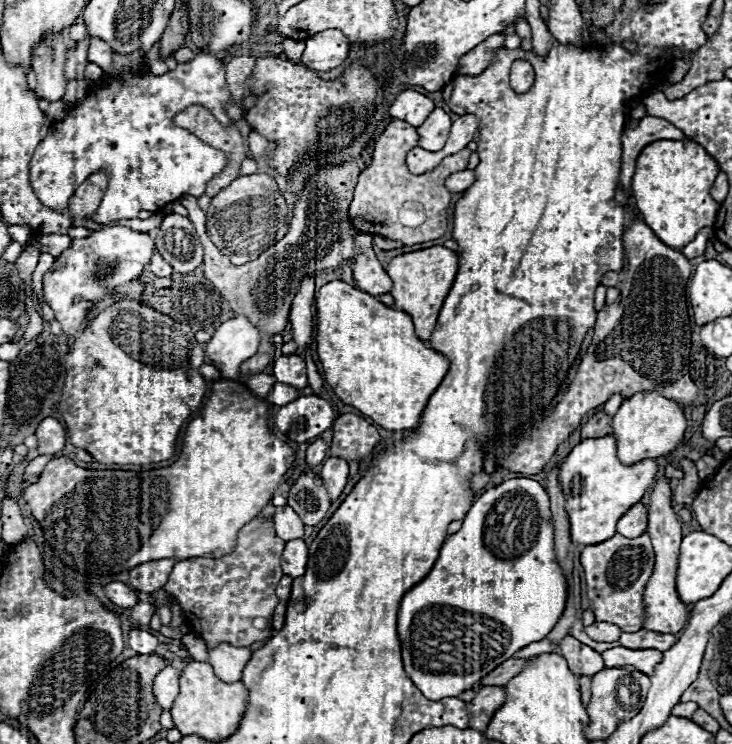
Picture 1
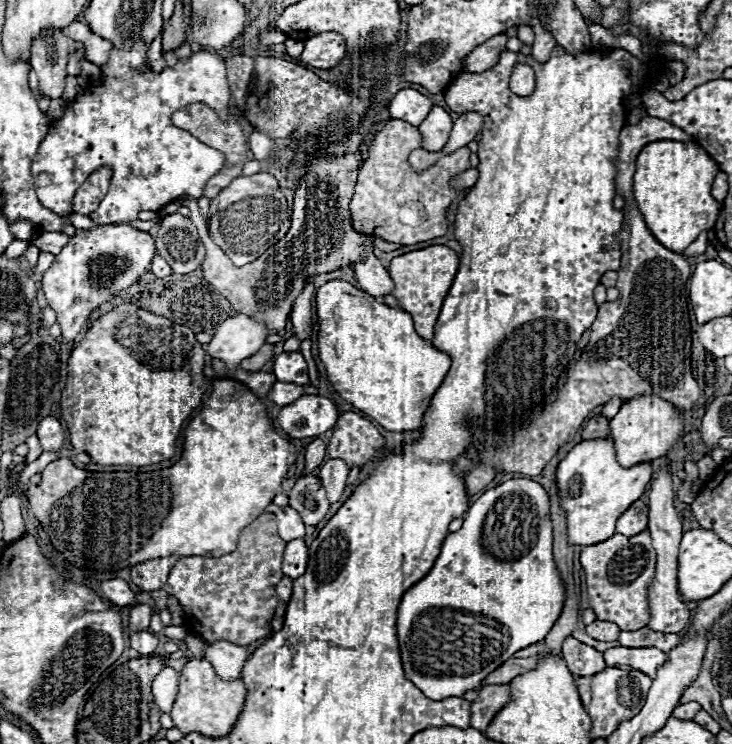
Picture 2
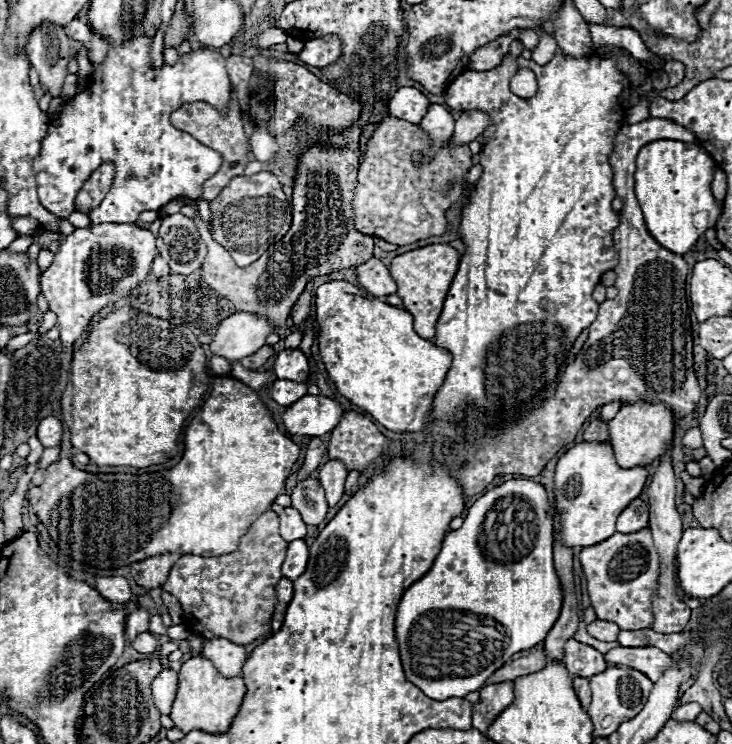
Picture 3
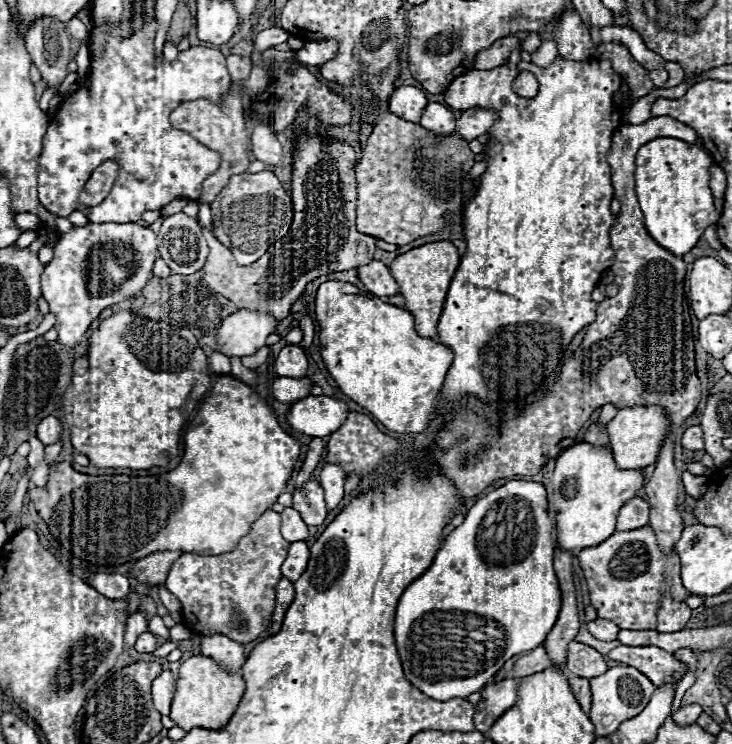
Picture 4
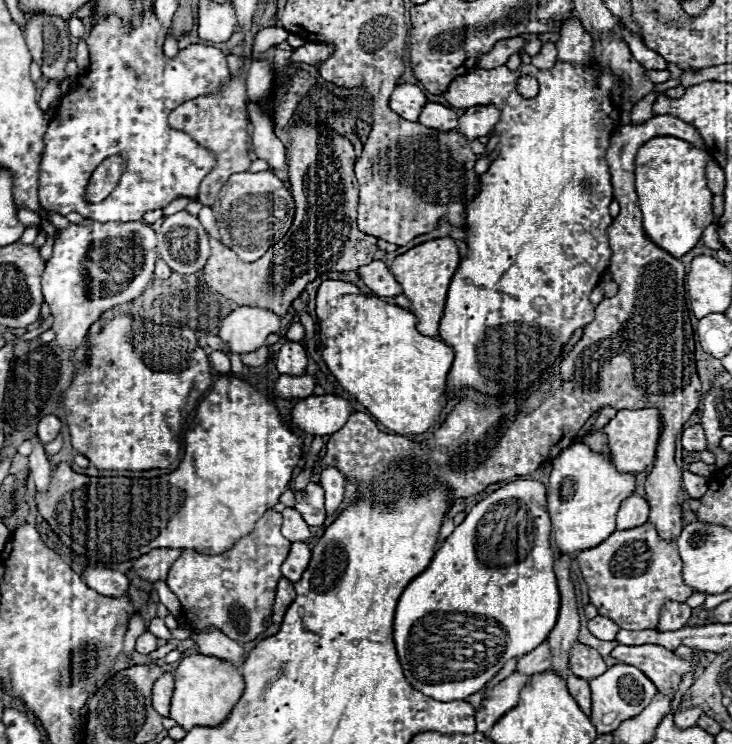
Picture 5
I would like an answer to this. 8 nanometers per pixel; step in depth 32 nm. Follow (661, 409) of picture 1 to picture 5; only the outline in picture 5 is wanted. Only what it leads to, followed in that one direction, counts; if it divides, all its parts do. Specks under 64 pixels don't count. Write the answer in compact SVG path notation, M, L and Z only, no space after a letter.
M658 408L640 410L618 410L618 414L604 428L612 460L620 472L644 472L646 466L654 464L658 440L662 434L662 416Z

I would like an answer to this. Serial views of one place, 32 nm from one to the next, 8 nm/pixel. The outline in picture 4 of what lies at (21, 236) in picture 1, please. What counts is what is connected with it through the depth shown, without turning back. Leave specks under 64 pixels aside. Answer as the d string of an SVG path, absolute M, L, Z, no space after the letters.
M18 214L14 218L14 222L22 232L28 232L28 230L34 230L34 228L40 226L40 220L34 214Z

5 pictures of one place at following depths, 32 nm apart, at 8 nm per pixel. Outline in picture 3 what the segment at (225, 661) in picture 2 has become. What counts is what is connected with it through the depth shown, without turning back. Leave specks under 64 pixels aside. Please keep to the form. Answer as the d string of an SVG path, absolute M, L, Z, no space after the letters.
M214 638L214 640L204 640L204 650L202 656L208 658L224 678L236 678L248 658L248 652L240 644L232 644L230 640L224 638Z

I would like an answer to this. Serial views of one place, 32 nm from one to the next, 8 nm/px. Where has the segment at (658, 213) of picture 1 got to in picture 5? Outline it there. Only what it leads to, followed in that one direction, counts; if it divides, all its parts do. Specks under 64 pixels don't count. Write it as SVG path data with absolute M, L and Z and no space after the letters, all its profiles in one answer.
M674 136L652 138L636 154L636 194L644 230L654 244L674 258L688 254L698 244L704 228L716 220L706 180L708 162L710 154Z

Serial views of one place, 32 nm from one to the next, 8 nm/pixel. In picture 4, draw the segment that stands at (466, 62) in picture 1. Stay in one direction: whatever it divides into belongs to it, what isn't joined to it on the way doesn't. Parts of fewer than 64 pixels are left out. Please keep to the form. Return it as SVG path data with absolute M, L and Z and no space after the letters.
M508 36L508 38L498 38L492 46L488 46L488 50L480 50L474 56L474 68L476 70L490 70L500 66L512 52L514 46L520 44L520 38L516 36Z

